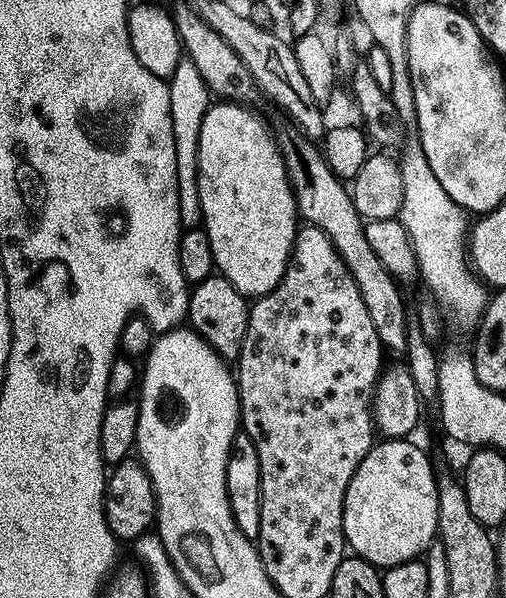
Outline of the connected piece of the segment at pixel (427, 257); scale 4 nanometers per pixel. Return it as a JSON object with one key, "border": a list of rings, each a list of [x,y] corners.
{"border":[[[408,134],[403,137],[402,150],[404,153],[398,156],[403,180],[403,202],[401,202],[398,218],[403,222],[411,245],[414,246],[415,258],[419,266],[419,279],[421,282],[423,280],[432,292],[435,298],[433,301],[441,308],[442,312],[444,310],[447,313],[446,316],[452,323],[472,328],[479,323],[483,316],[490,294],[484,282],[476,276],[468,259],[467,241],[470,228],[468,221],[466,222],[468,218],[464,210],[458,207],[457,203],[446,194],[446,190],[442,189],[442,184],[435,177],[430,162],[426,162],[426,154],[422,150],[419,135],[411,135]]]}

